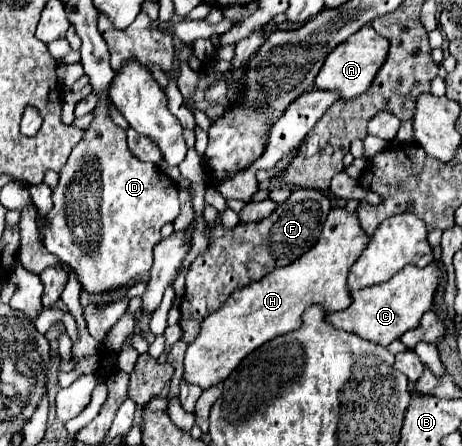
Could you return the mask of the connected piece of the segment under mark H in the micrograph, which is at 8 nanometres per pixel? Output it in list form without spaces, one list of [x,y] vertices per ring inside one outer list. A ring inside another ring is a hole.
[[[334,207],[328,213],[318,243],[298,257],[292,265],[274,269],[260,281],[238,289],[228,301],[214,313],[210,313],[202,325],[194,343],[188,345],[184,357],[184,381],[202,389],[214,387],[224,381],[236,365],[254,349],[266,341],[286,335],[302,325],[302,313],[308,305],[320,303],[326,311],[340,311],[352,303],[348,289],[348,269],[368,247],[370,237],[358,223],[358,213],[350,213],[344,207]]]

